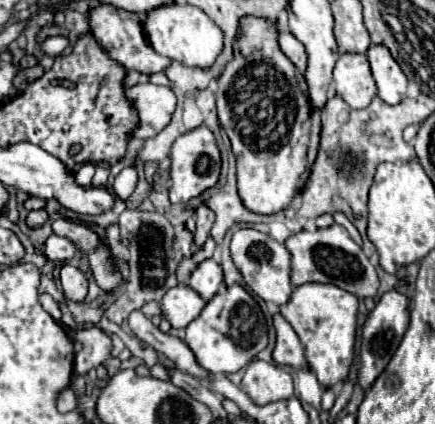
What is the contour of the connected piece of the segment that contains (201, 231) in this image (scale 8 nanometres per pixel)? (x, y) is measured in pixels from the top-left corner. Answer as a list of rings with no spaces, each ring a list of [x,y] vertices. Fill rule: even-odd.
[[[201,204],[197,210],[195,210],[195,218],[197,218],[197,232],[195,232],[195,242],[197,246],[201,248],[205,244],[205,240],[209,238],[209,230],[213,226],[213,210],[207,206],[207,204]]]

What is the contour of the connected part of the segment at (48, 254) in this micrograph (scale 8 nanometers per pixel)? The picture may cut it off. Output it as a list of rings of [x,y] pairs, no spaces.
[[[51,234],[45,244],[43,244],[43,254],[47,258],[47,262],[63,262],[63,260],[69,260],[73,258],[73,254],[77,252],[75,244],[67,238],[61,238],[61,236],[55,236]]]

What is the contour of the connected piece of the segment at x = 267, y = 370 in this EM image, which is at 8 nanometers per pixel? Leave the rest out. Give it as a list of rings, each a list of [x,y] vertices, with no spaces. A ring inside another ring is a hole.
[[[253,360],[241,380],[241,388],[255,404],[269,404],[293,396],[293,378],[275,364]]]

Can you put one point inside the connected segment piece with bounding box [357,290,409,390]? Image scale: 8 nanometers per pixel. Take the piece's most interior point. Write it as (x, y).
(386, 323)

